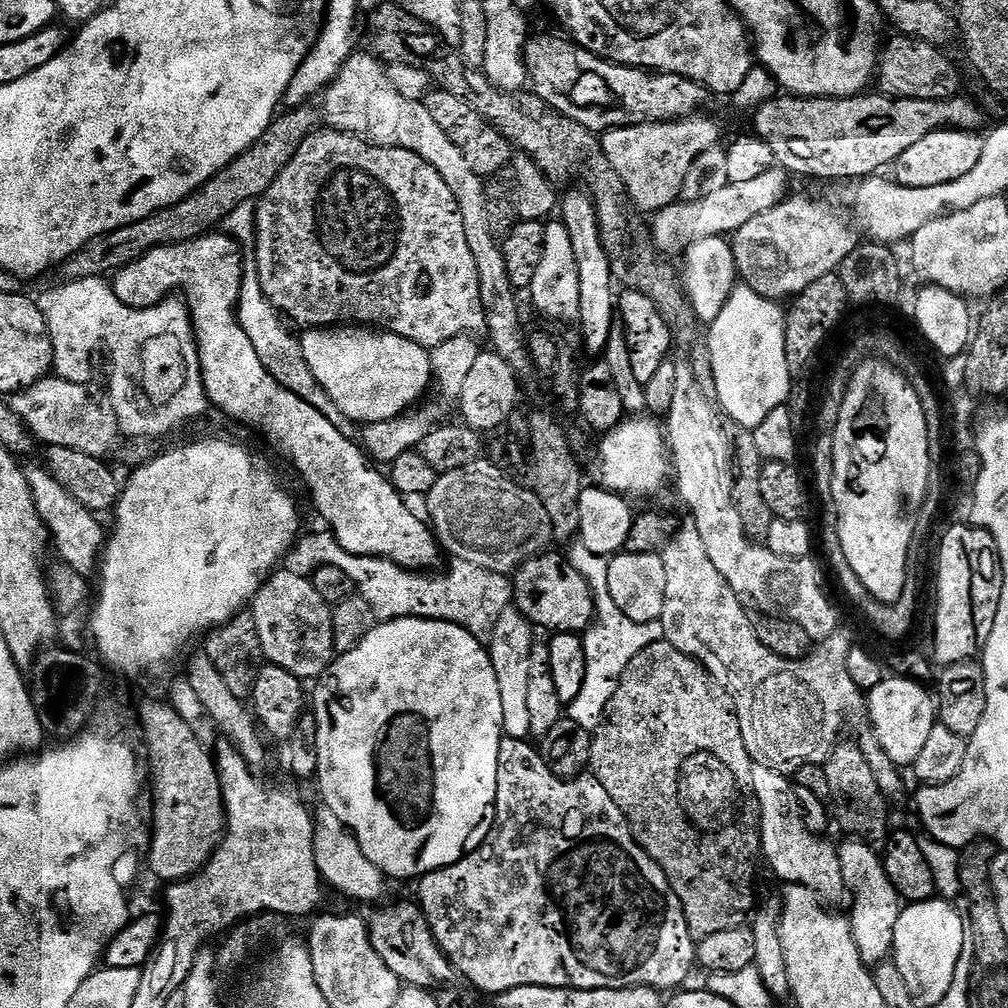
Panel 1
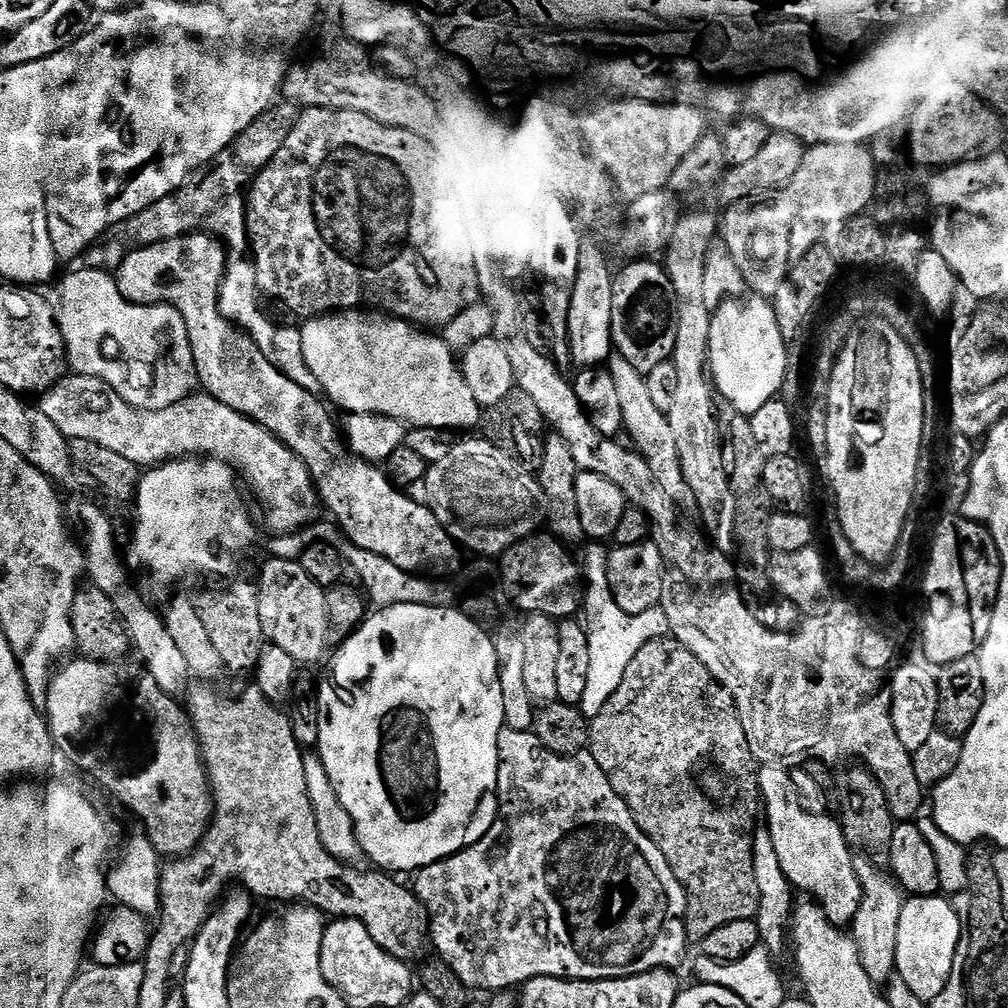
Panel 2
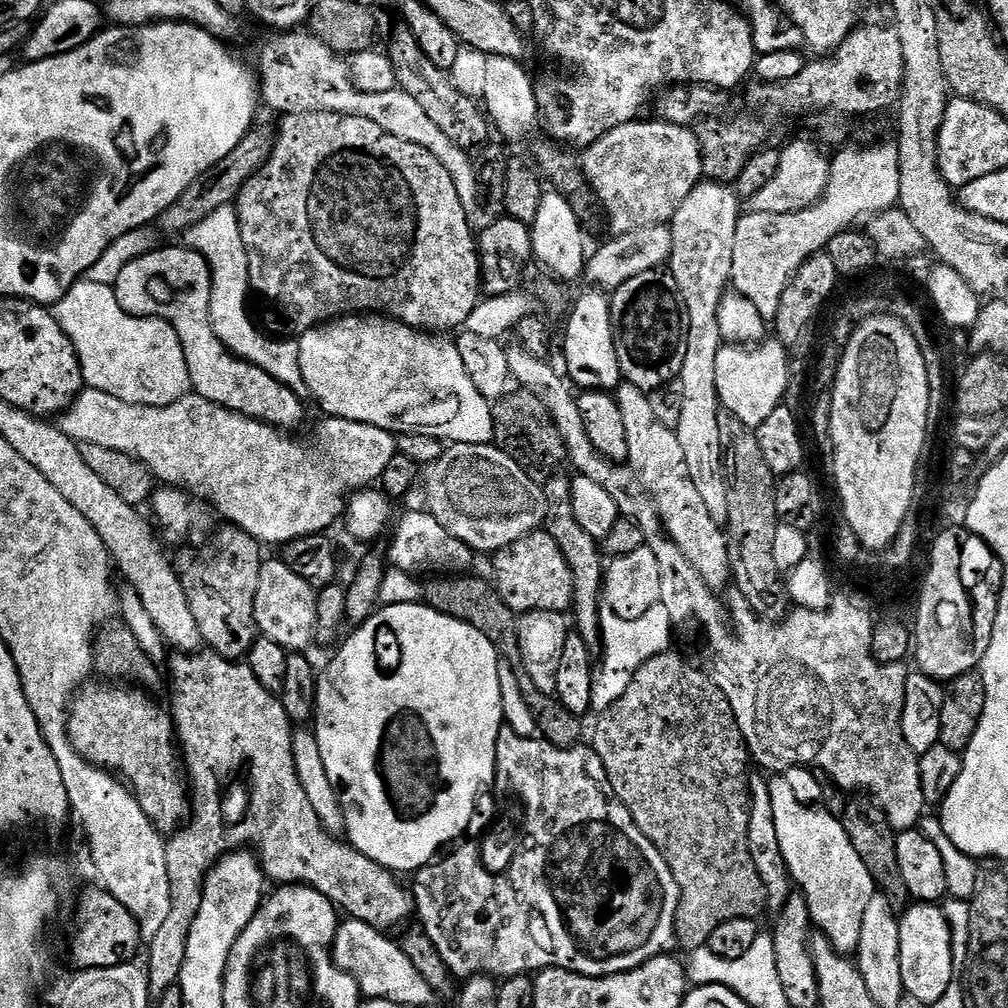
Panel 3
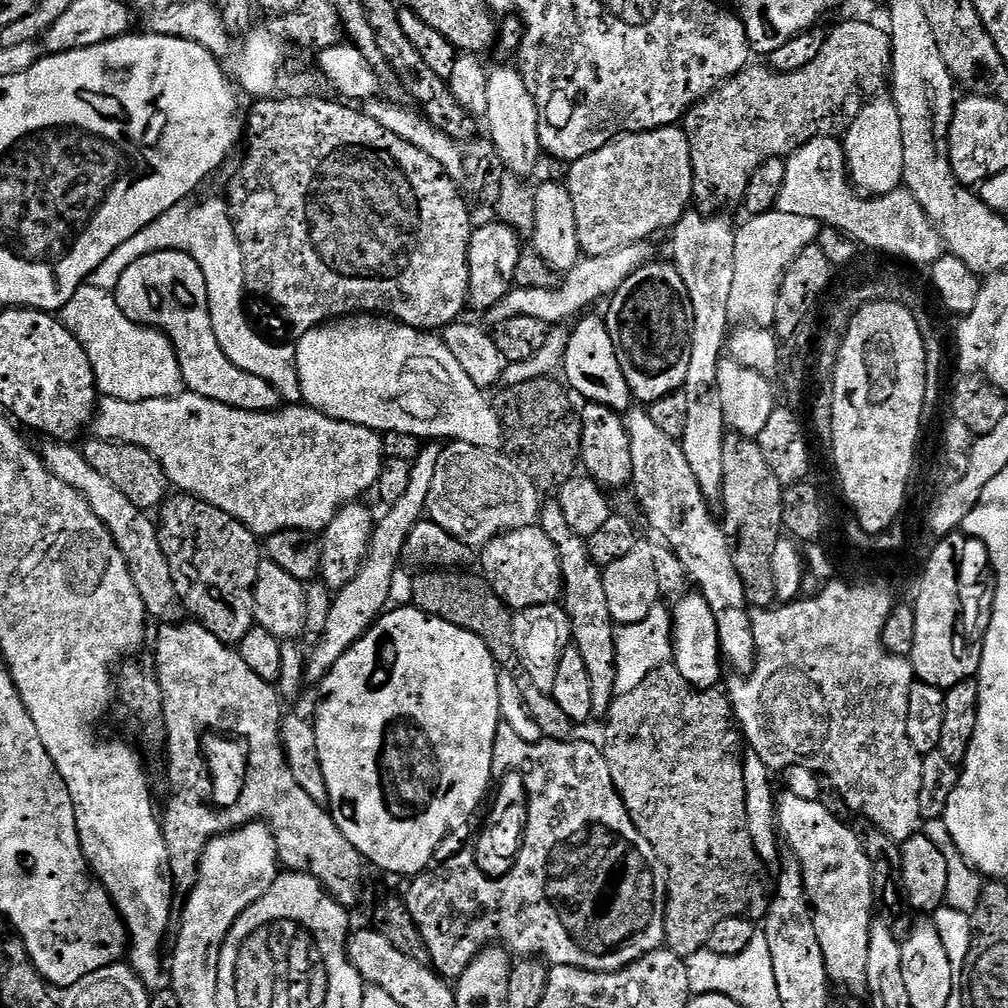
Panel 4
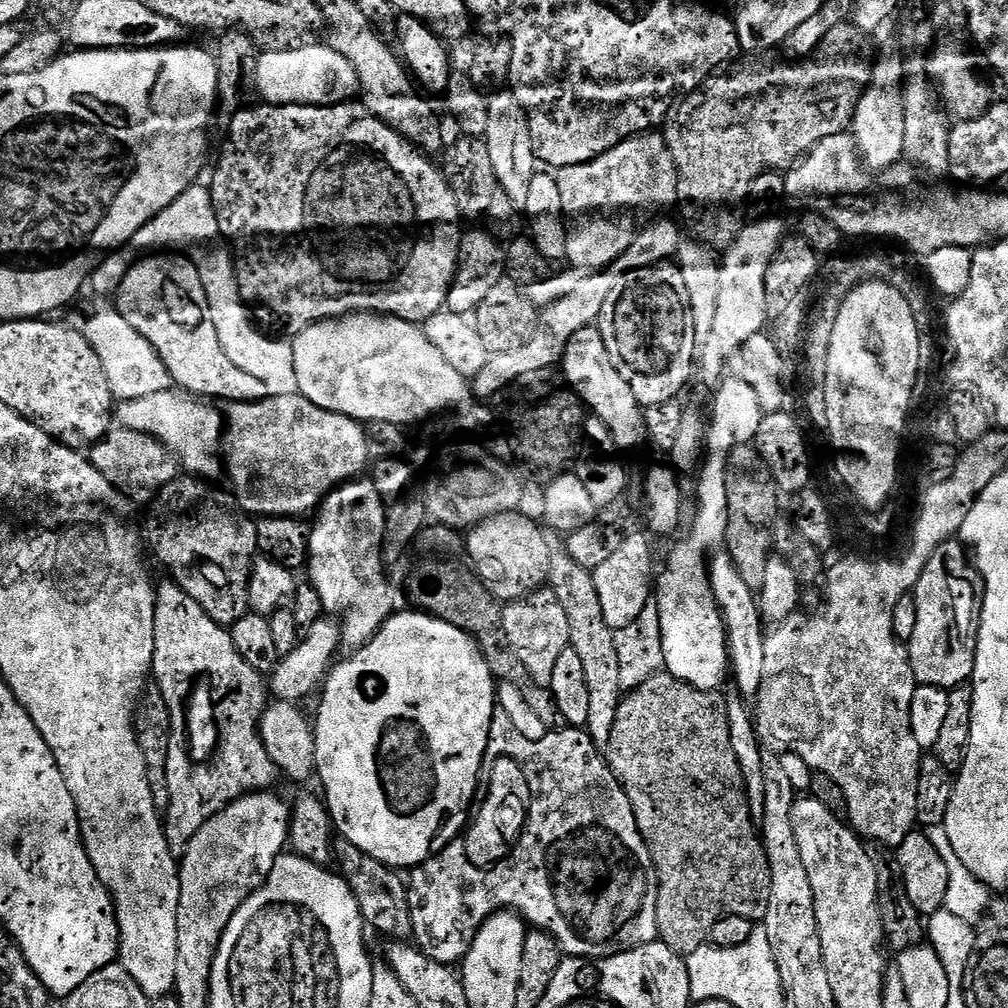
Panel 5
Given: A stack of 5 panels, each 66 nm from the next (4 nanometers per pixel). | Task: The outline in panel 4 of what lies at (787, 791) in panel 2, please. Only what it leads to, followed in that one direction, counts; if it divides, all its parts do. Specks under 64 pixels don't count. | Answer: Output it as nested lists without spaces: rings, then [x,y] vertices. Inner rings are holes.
[[[787,791],[778,800],[778,829],[787,851],[795,856],[804,875],[829,981],[836,983],[837,980],[844,984],[850,995],[863,997],[868,990],[866,950],[870,950],[870,930],[874,919],[872,907],[878,903],[878,897],[872,885],[872,867],[862,850],[859,835],[855,831],[852,833],[834,813],[828,812],[824,802],[794,798],[794,794]]]

